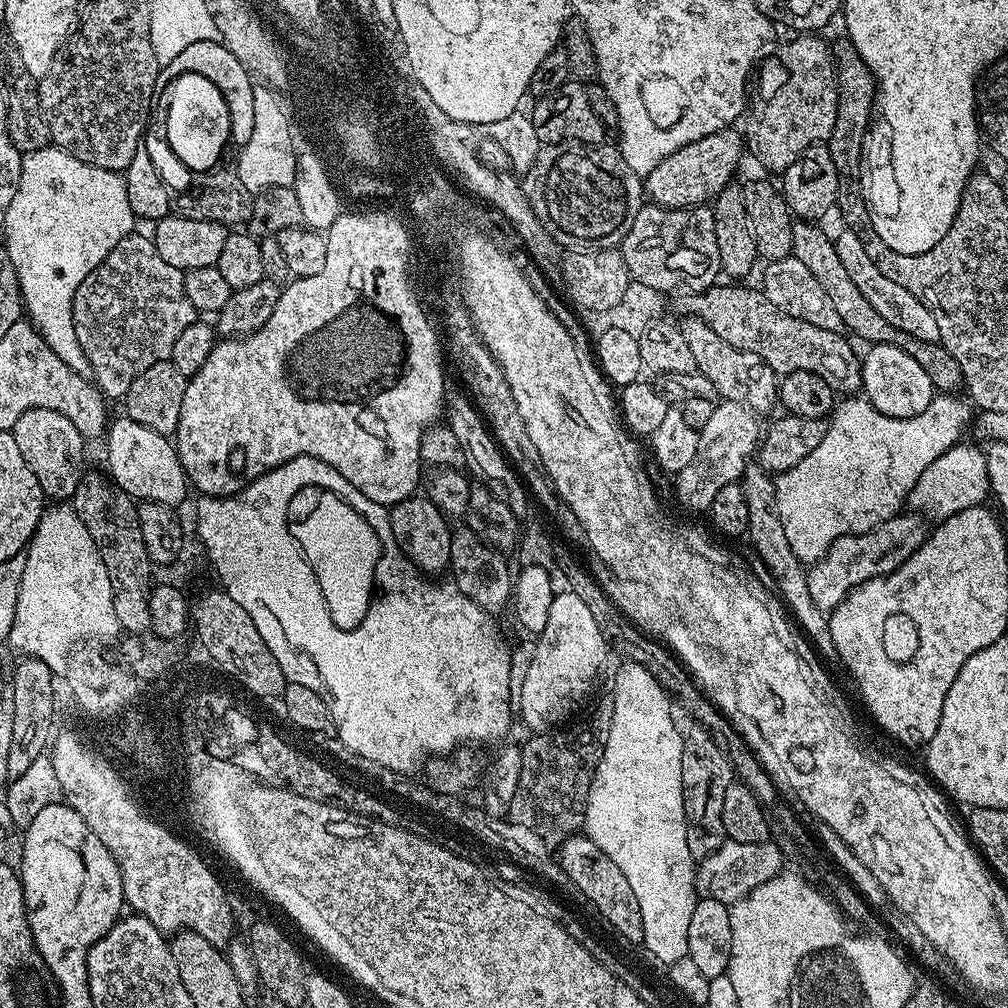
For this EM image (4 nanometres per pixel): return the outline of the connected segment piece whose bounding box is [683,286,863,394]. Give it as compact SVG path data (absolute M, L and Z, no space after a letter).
M713 286L705 292L688 294L683 297L685 313L698 316L706 322L722 338L722 342L730 342L738 350L746 350L750 354L758 354L766 366L770 366L778 374L806 370L810 374L818 374L832 387L833 393L861 391L863 370L861 357L852 349L853 341L847 335L830 330L822 330L822 326L814 326L810 322L802 322L802 318L794 318L786 314L759 287L756 288L720 288Z

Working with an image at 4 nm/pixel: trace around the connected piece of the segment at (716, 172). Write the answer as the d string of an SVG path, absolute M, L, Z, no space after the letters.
M736 130L715 132L698 142L676 148L668 156L655 161L643 181L644 191L651 203L660 208L694 208L709 203L720 191L733 183L740 155L745 155L746 144Z

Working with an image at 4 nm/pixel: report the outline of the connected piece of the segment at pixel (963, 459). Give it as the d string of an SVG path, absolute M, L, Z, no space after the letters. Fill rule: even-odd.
M964 443L953 444L950 450L946 450L946 454L934 458L934 462L926 466L922 478L918 478L914 490L907 498L910 508L912 504L913 513L924 518L933 516L933 521L939 522L967 508L983 505L987 501L984 500L990 496L987 458L980 448L978 450L974 445Z

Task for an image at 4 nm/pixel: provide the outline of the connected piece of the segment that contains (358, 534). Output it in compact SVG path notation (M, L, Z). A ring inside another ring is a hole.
M324 498L318 510L312 514L312 518L306 522L306 526L302 524L296 528L296 536L306 546L312 570L318 572L322 580L326 598L330 602L332 616L336 617L337 624L340 624L340 627L353 627L357 621L367 617L368 607L374 598L376 566L382 551L382 540L370 527L368 520L362 518L350 505L344 506L334 498Z

